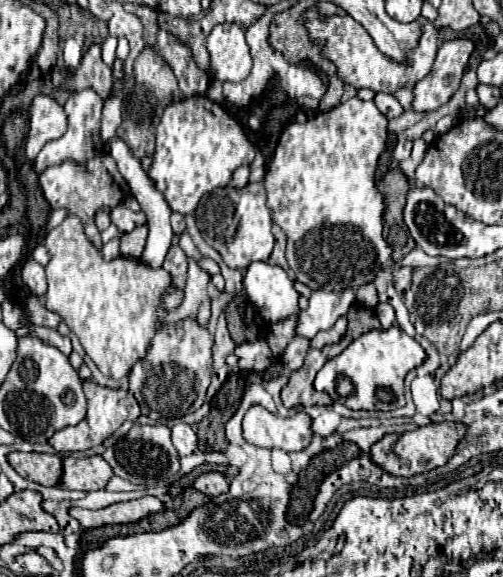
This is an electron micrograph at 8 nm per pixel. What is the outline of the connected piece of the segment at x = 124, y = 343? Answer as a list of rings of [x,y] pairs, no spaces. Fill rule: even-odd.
[[[68,215],[58,227],[54,227],[46,235],[44,245],[50,255],[46,265],[46,309],[62,317],[80,339],[86,355],[104,375],[122,379],[130,373],[136,361],[144,359],[156,331],[166,327],[164,319],[168,311],[162,307],[162,297],[172,287],[172,277],[164,267],[154,269],[140,259],[120,255],[106,261],[86,237],[84,225],[76,215]]]

